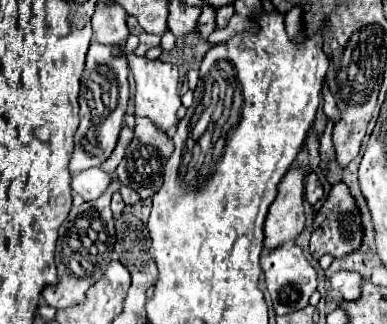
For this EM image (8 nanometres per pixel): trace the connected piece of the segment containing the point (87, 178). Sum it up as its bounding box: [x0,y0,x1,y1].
[72,167,112,201]

